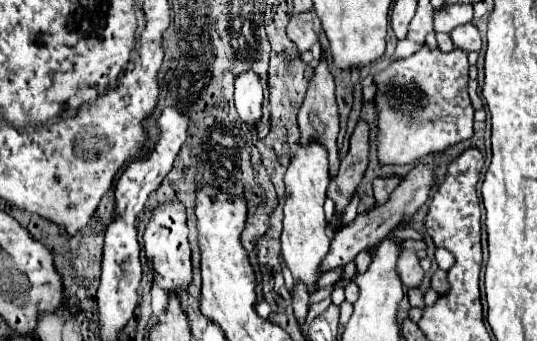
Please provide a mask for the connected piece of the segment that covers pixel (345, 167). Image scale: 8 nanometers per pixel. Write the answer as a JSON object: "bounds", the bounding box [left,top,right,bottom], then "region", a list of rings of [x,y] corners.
{"bounds":[327,121,369,231],"region":[[[359,121],[353,135],[351,135],[351,147],[349,153],[343,157],[339,173],[331,179],[327,197],[335,201],[335,217],[331,219],[333,231],[339,227],[339,215],[345,209],[345,205],[351,201],[357,185],[363,179],[363,173],[369,163],[369,125],[365,121]]]}

